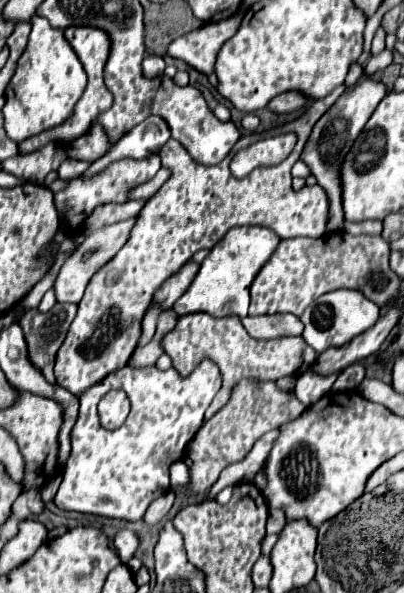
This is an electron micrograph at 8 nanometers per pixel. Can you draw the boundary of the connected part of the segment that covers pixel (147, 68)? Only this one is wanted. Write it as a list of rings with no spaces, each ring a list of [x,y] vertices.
[[[148,55],[142,63],[144,67],[144,75],[146,77],[156,77],[156,75],[162,75],[164,73],[164,59],[160,55]]]

